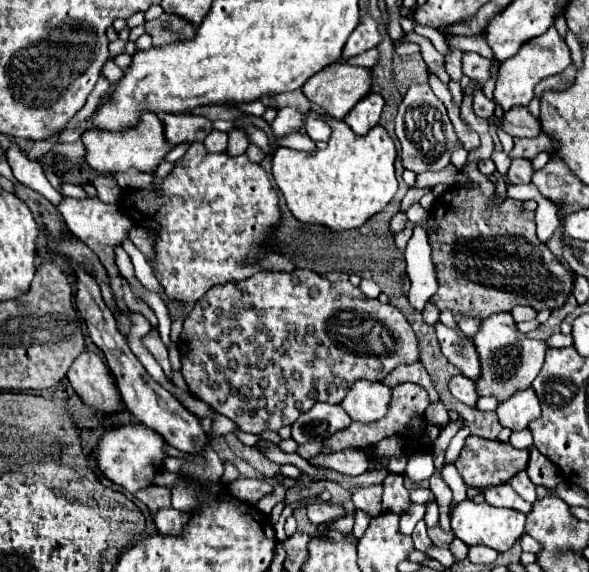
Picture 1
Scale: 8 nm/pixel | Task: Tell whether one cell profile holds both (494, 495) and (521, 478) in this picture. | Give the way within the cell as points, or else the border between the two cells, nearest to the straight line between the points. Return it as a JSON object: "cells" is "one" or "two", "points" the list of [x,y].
{"cells":"two","points":[[508,482],[512,486],[512,489],[514,489],[516,493],[520,494],[520,497],[524,499],[524,501],[530,502],[532,504]]}

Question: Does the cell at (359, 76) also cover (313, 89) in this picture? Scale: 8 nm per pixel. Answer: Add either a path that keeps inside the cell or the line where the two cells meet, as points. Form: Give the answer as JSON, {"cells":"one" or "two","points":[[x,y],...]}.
{"cells":"one","points":[[320,79]]}

